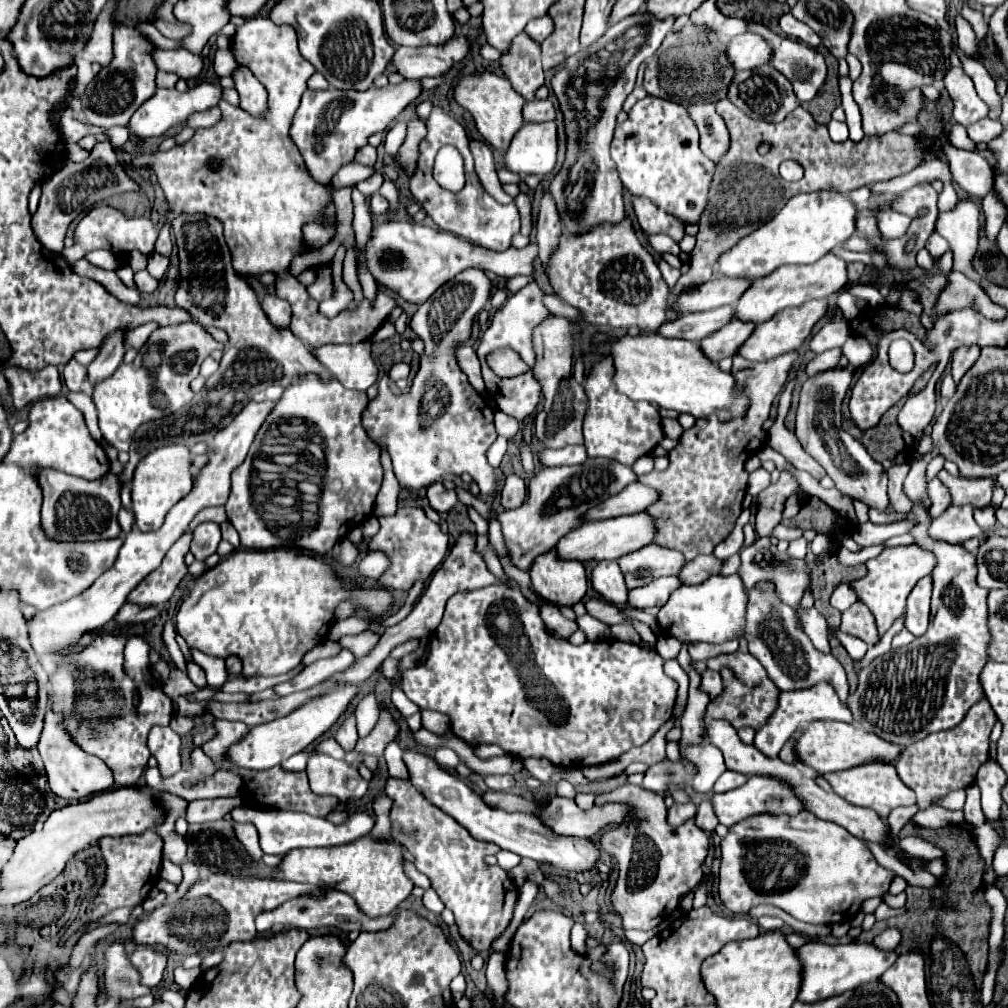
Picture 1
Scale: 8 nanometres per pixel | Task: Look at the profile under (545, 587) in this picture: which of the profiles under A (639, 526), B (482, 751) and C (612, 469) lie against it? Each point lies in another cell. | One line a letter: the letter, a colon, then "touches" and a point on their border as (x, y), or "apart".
A: touches (566, 558)
B: apart
C: touches (537, 556)

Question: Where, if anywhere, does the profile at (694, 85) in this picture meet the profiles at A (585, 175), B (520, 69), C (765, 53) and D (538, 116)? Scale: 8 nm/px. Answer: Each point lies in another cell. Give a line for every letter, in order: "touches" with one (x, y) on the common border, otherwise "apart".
A: touches (659, 46)
B: apart
C: touches (727, 56)
D: apart

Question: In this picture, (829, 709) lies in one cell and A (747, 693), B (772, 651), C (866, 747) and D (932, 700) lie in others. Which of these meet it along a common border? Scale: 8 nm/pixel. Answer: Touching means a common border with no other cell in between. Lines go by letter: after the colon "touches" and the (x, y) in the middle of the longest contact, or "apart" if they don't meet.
A: touches (771, 713)
B: touches (816, 683)
C: touches (829, 719)
D: touches (852, 714)

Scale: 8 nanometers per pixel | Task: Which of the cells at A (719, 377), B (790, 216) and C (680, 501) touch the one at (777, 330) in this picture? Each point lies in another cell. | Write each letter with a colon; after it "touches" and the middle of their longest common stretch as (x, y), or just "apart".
A: apart
B: apart
C: touches (766, 359)

